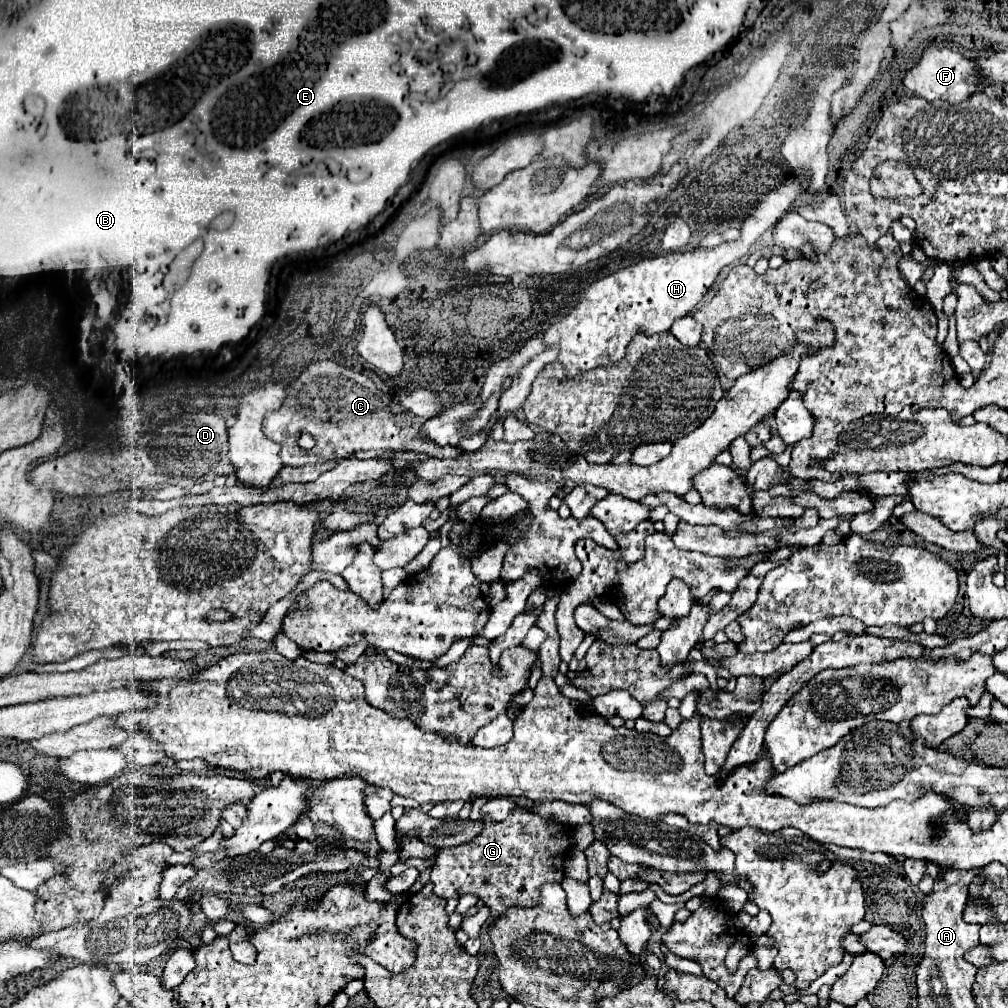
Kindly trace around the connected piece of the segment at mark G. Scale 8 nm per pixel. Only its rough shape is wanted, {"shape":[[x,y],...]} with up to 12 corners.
{"shape":[[516,806],[438,850],[444,900],[476,894],[500,918],[564,880],[570,824]]}

